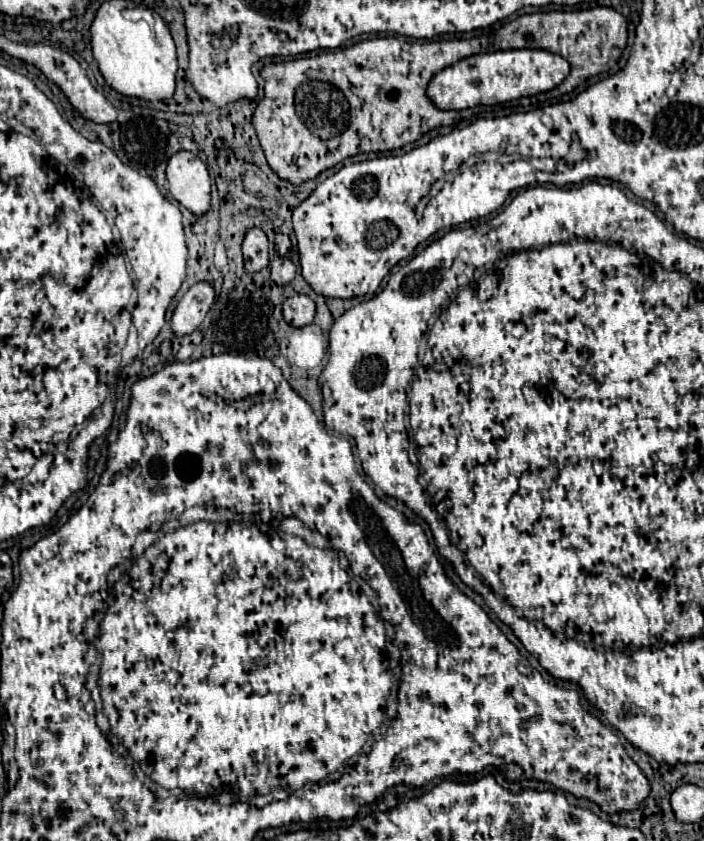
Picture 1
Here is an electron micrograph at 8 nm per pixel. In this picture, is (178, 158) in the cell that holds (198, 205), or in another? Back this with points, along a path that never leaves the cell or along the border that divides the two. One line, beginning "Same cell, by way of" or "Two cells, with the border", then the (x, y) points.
Same cell, by way of (185, 169)

